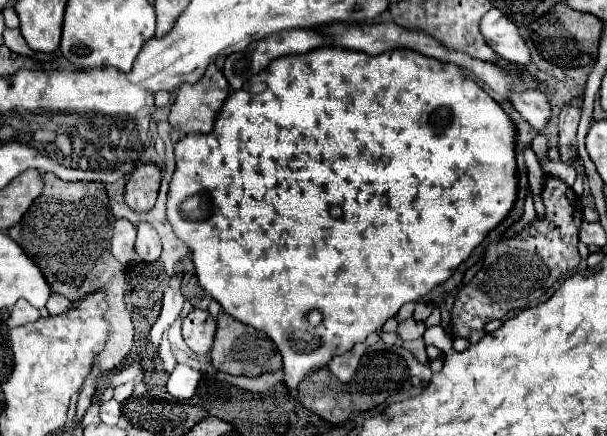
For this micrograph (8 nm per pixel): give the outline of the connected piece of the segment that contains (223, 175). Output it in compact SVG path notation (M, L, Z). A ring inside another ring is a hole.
M324 45L308 53L274 59L258 79L268 85L266 91L250 93L250 85L246 85L238 93L232 93L218 111L214 131L188 133L176 143L176 171L168 189L168 221L174 233L190 247L202 289L206 289L228 315L264 331L276 343L284 359L286 385L296 389L312 367L322 367L332 357L344 355L370 333L382 329L402 305L426 297L432 289L448 281L484 237L508 217L518 197L518 131L508 113L476 81L468 79L458 65L442 63L408 49L384 51L372 57ZM310 311L318 311L320 319L316 323L308 323Z

